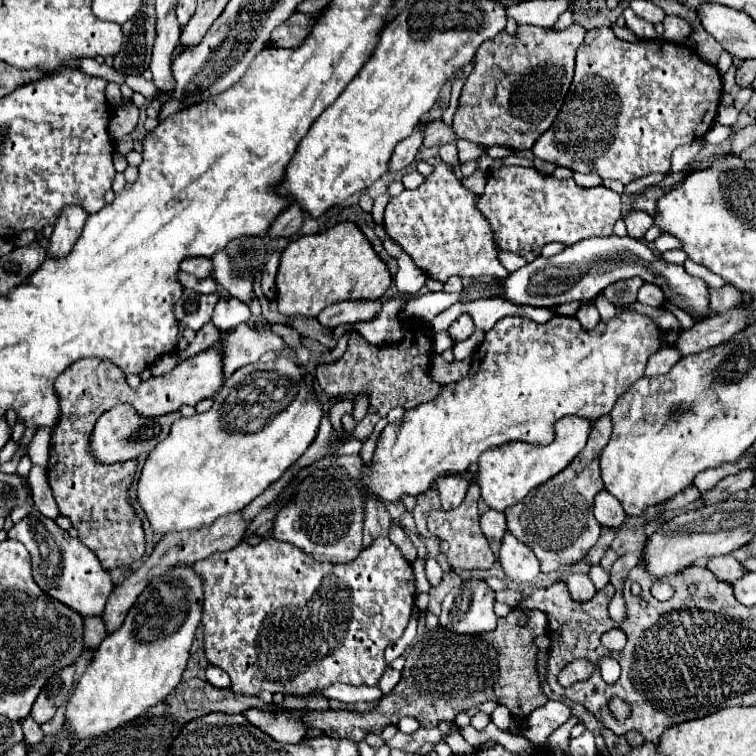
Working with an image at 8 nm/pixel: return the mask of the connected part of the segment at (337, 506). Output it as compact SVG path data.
M339 465L315 467L305 479L299 479L293 501L287 501L277 513L273 521L273 537L299 547L315 561L349 563L363 549L363 519L365 497L347 469Z

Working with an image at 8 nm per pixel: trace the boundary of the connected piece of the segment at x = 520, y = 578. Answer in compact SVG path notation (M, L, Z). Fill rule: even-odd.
M507 533L501 543L499 561L507 575L507 581L517 583L517 585L533 583L535 577L541 573L539 561L535 559L533 551L525 543L515 539L511 533Z

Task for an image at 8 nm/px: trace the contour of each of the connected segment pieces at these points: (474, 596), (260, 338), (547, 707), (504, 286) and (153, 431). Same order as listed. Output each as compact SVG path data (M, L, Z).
M469 581L465 587L453 589L445 601L439 615L439 625L443 629L455 631L459 635L481 635L497 627L497 617L493 613L495 593L483 581Z
M245 323L221 339L221 349L225 377L229 377L239 367L257 363L265 351L281 353L283 349L287 349L287 343L271 329L249 329L249 325Z
M547 701L543 707L535 709L525 717L521 735L533 745L545 745L551 737L551 731L561 727L571 717L571 709L559 701Z
M617 235L607 239L583 239L581 243L575 243L549 259L537 257L533 263L509 273L509 277L501 281L499 297L515 305L559 307L571 301L589 301L597 297L607 285L629 277L641 277L647 283L659 285L665 293L665 299L687 313L703 311L707 305L707 285L701 279L687 275L683 265L671 265L655 257L645 243L633 237Z
M119 403L97 419L95 429L91 433L91 441L89 441L89 451L91 451L93 459L101 465L137 459L139 455L151 453L155 449L155 445L167 437L169 429L177 417L181 417L181 415L169 413L169 415L161 415L161 417L143 417L143 415L135 413L135 409L131 405Z

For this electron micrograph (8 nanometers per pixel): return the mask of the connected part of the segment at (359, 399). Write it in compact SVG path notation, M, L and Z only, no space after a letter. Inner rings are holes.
M357 395L357 397L355 397L355 401L353 401L353 405L355 405L353 417L355 417L357 421L361 421L361 419L365 417L365 413L367 413L367 405L369 405L367 397L365 397L365 395Z

